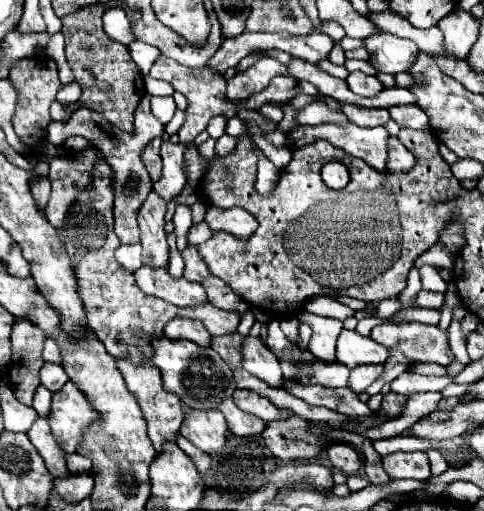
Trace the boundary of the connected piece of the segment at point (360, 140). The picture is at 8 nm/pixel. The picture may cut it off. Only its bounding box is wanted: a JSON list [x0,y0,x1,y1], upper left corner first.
[285,121,389,171]

